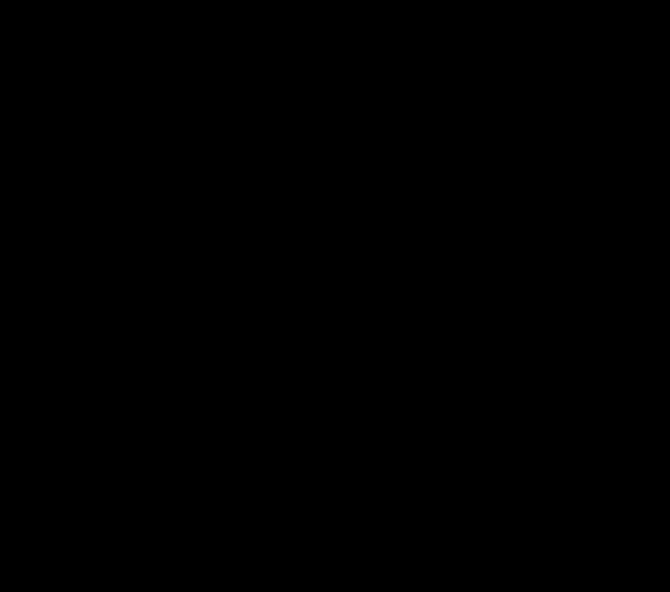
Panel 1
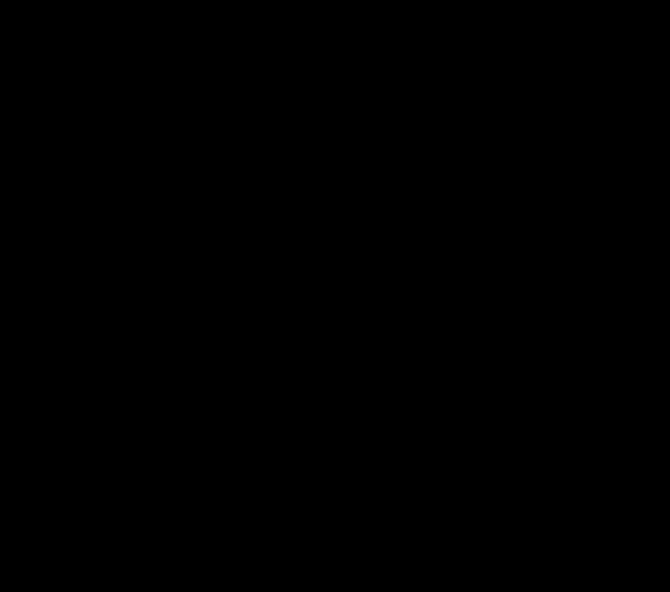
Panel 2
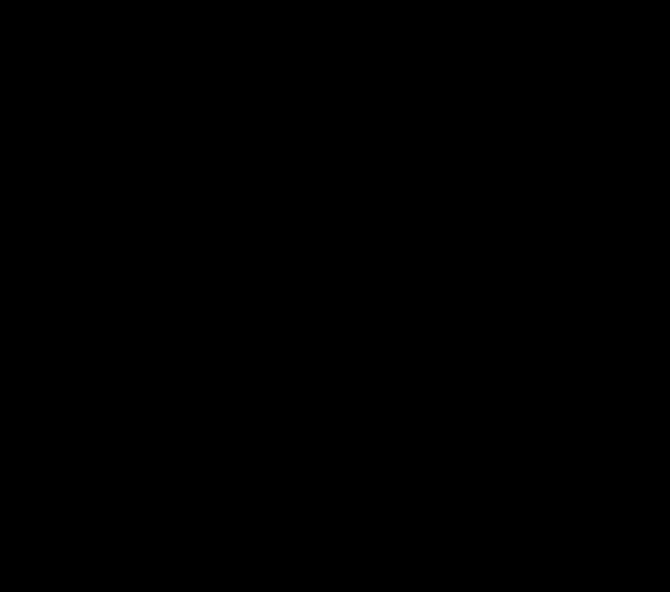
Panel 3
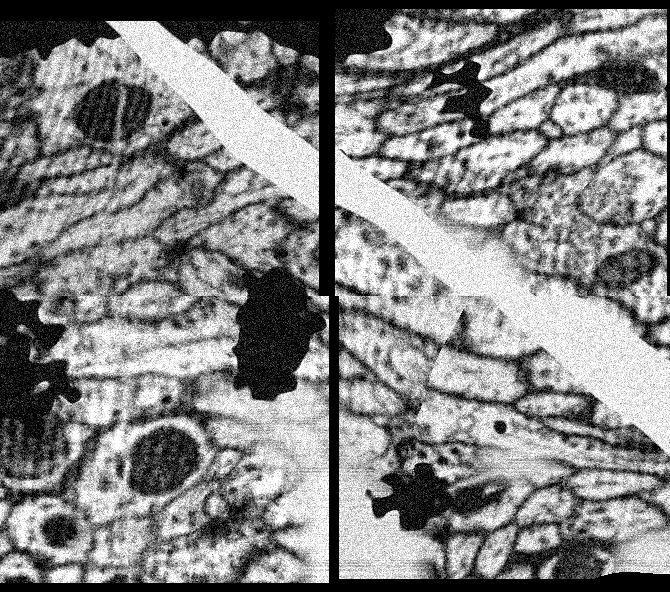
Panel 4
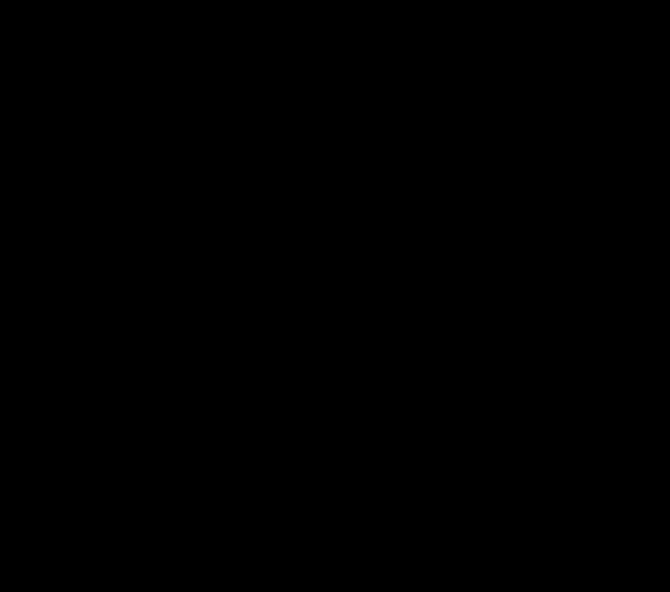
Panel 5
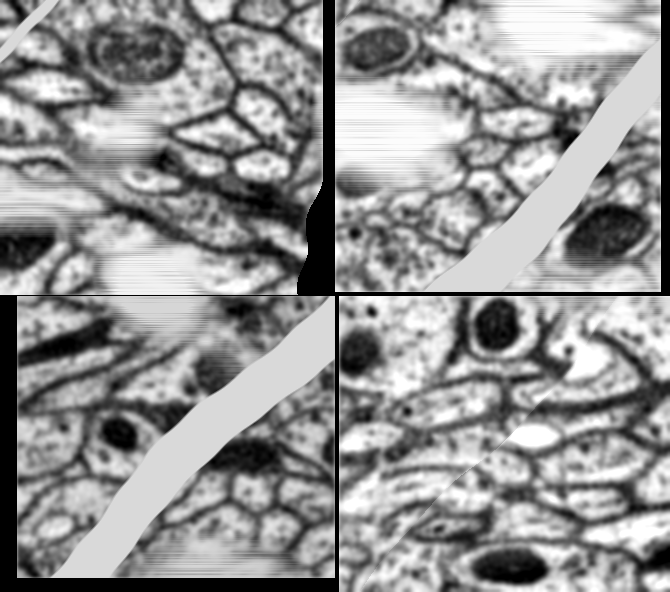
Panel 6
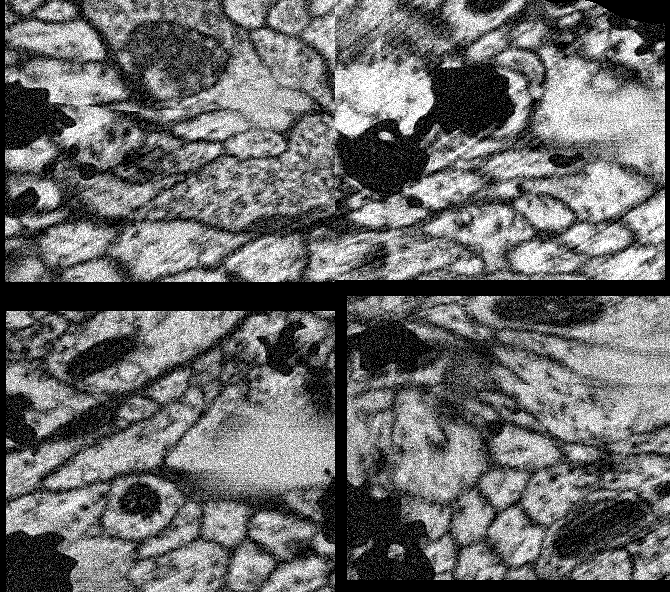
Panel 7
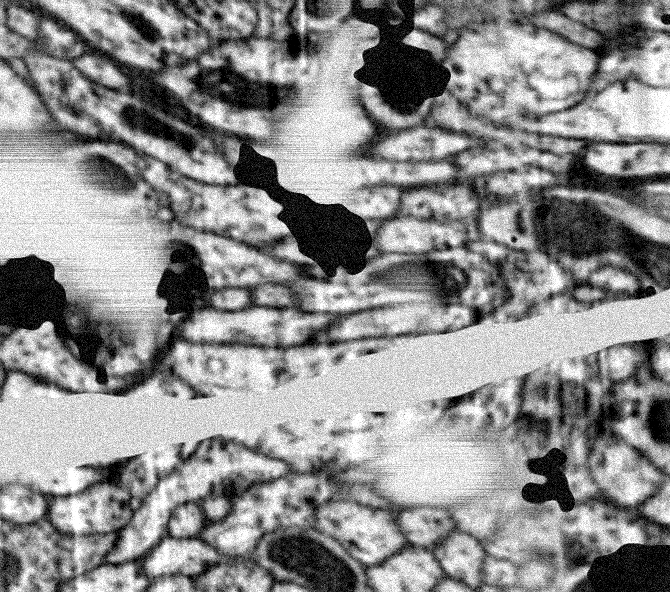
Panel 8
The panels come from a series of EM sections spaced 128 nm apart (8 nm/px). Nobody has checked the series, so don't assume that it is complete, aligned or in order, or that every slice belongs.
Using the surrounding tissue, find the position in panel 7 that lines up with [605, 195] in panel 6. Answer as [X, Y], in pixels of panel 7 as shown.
[604, 492]

